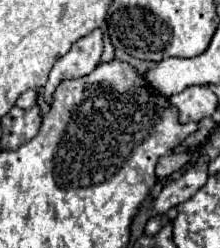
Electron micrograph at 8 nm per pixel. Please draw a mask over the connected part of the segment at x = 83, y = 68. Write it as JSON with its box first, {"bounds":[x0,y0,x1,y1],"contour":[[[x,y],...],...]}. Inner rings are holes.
{"bounds":[43,30,103,104],"contour":[[[93,30],[91,34],[83,36],[73,44],[73,48],[57,60],[53,66],[47,84],[43,86],[43,98],[47,104],[53,102],[53,94],[63,80],[75,80],[91,74],[95,66],[101,62],[103,54],[103,40],[101,30]]]}

